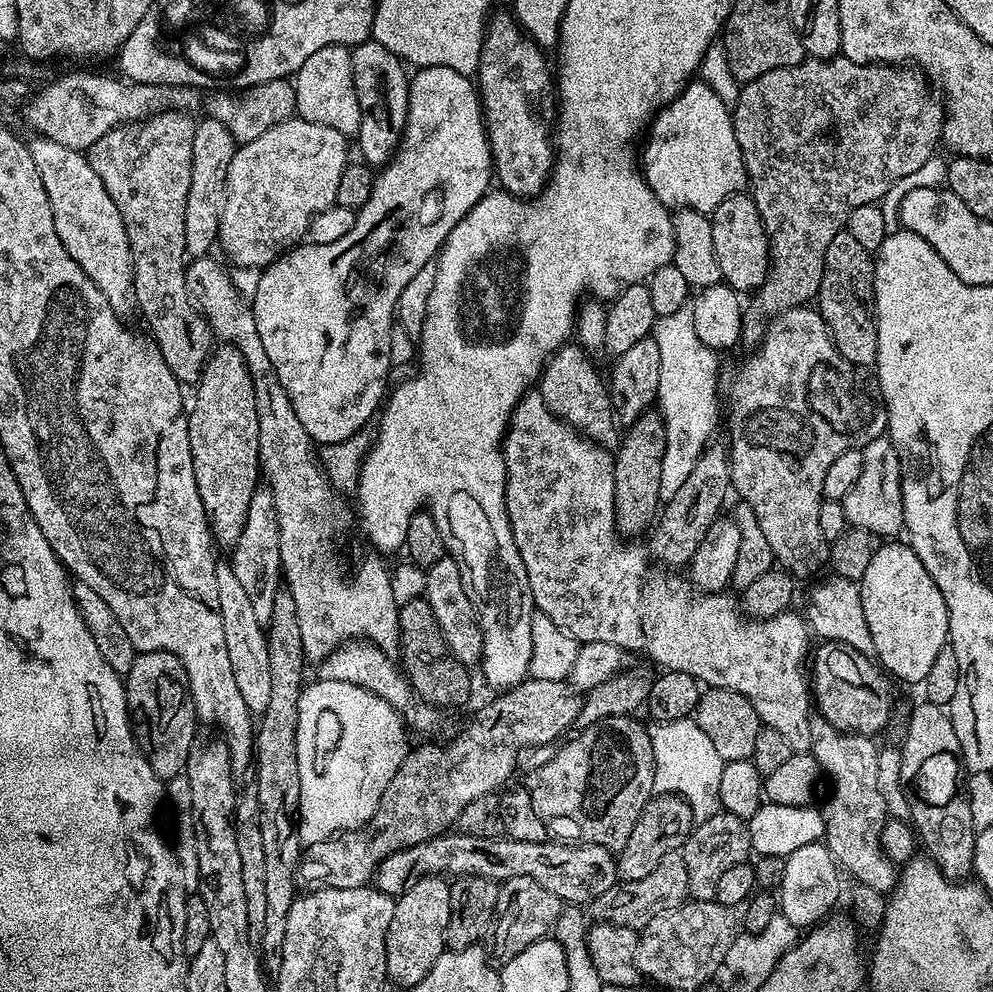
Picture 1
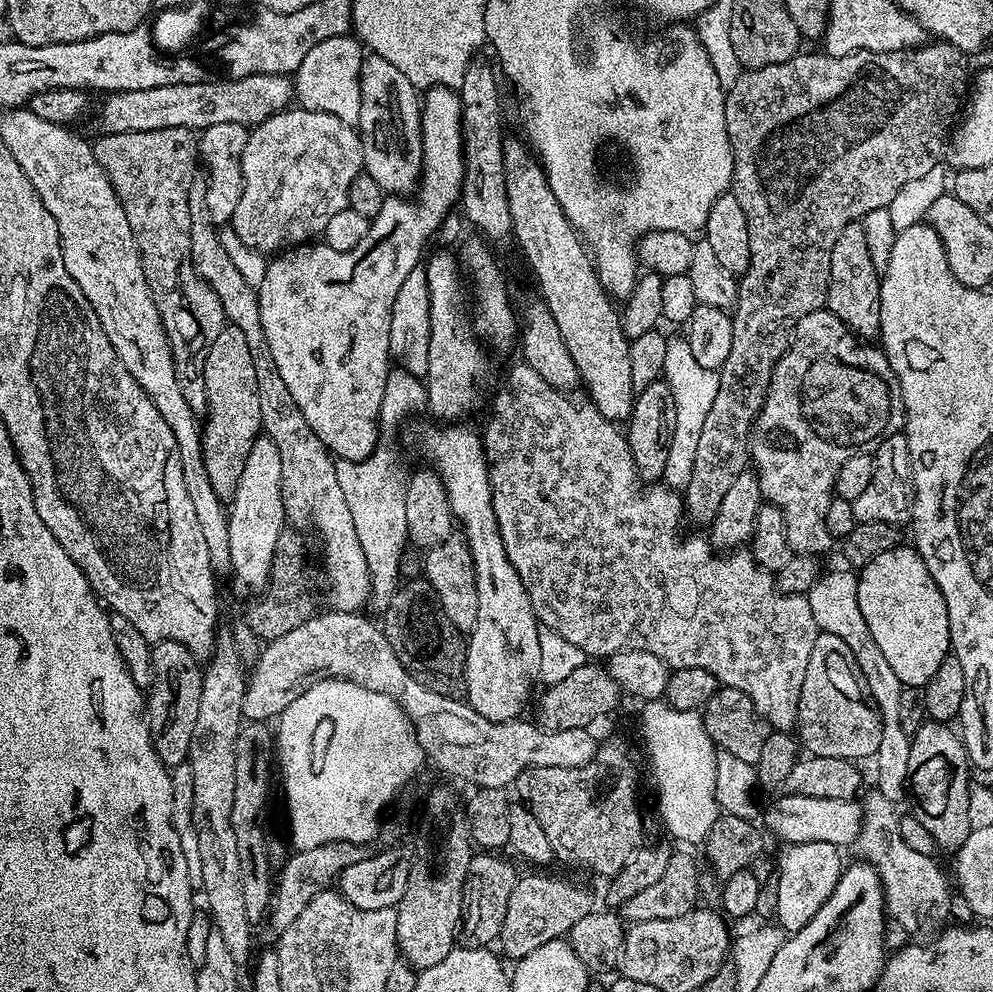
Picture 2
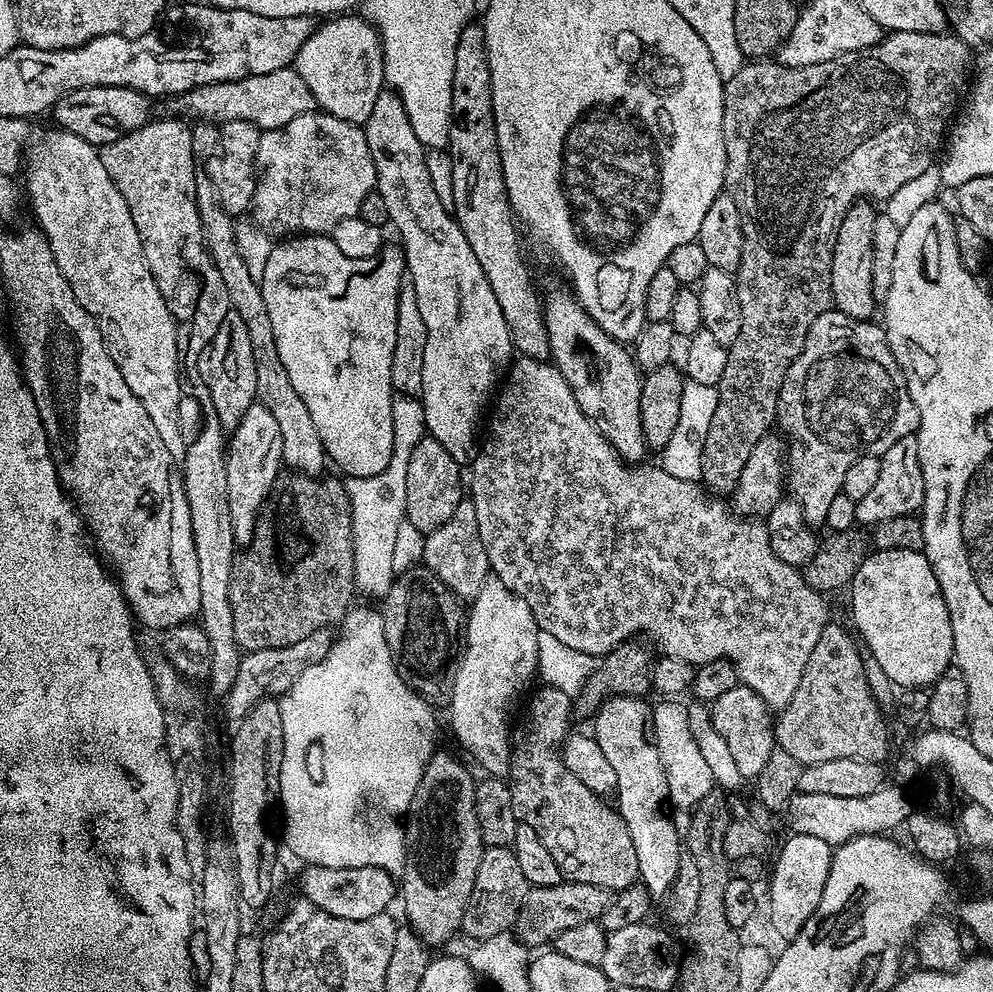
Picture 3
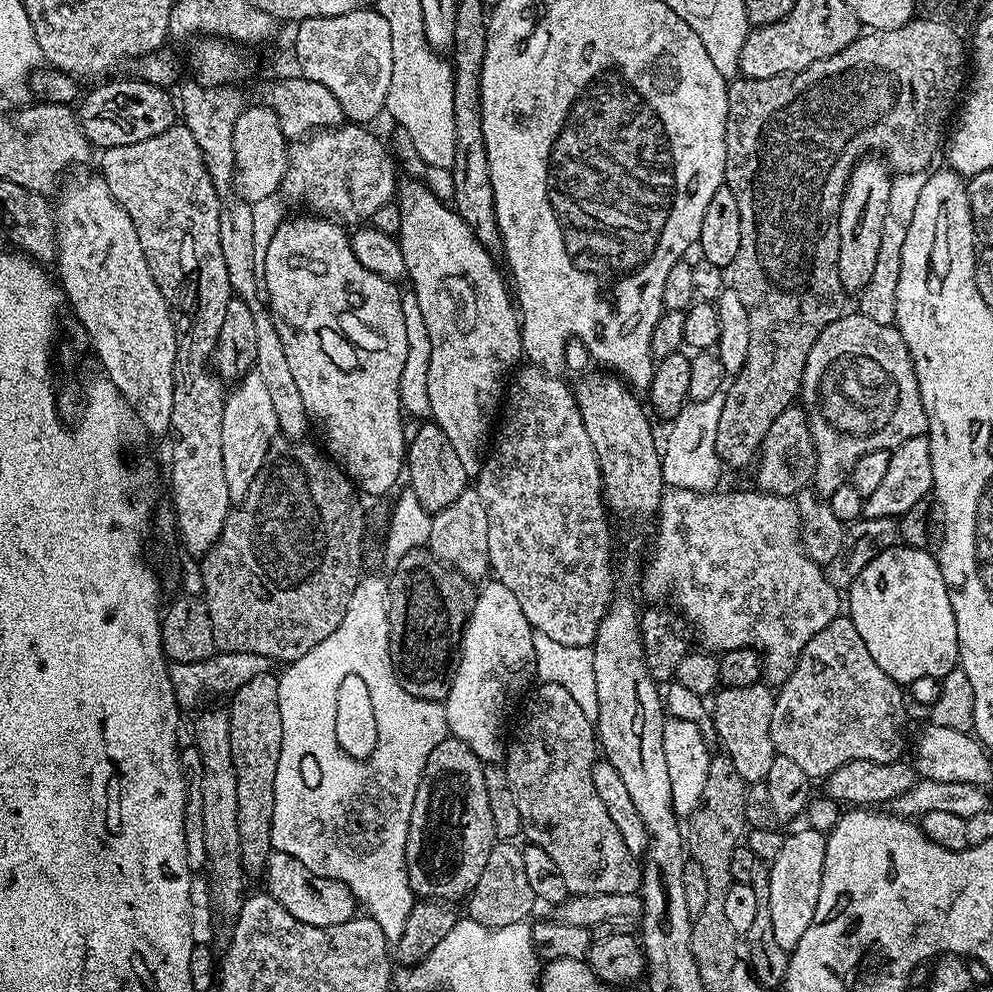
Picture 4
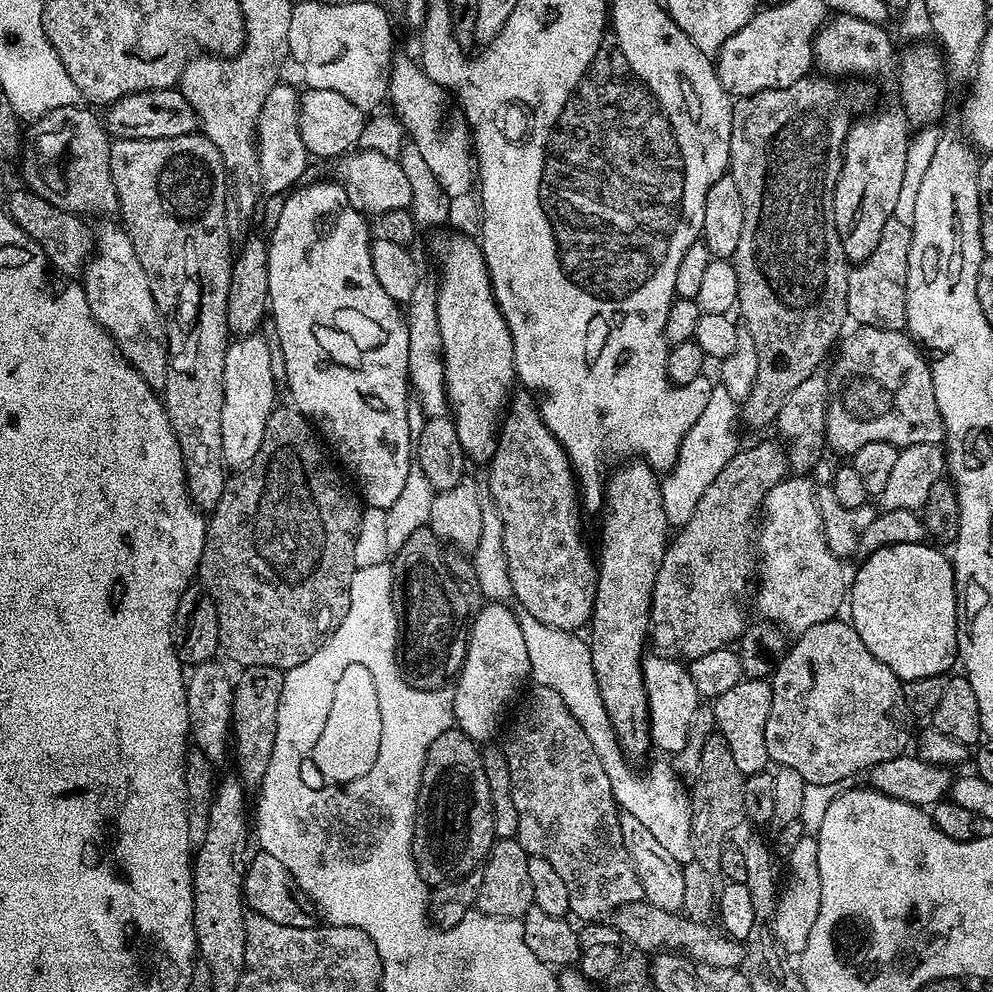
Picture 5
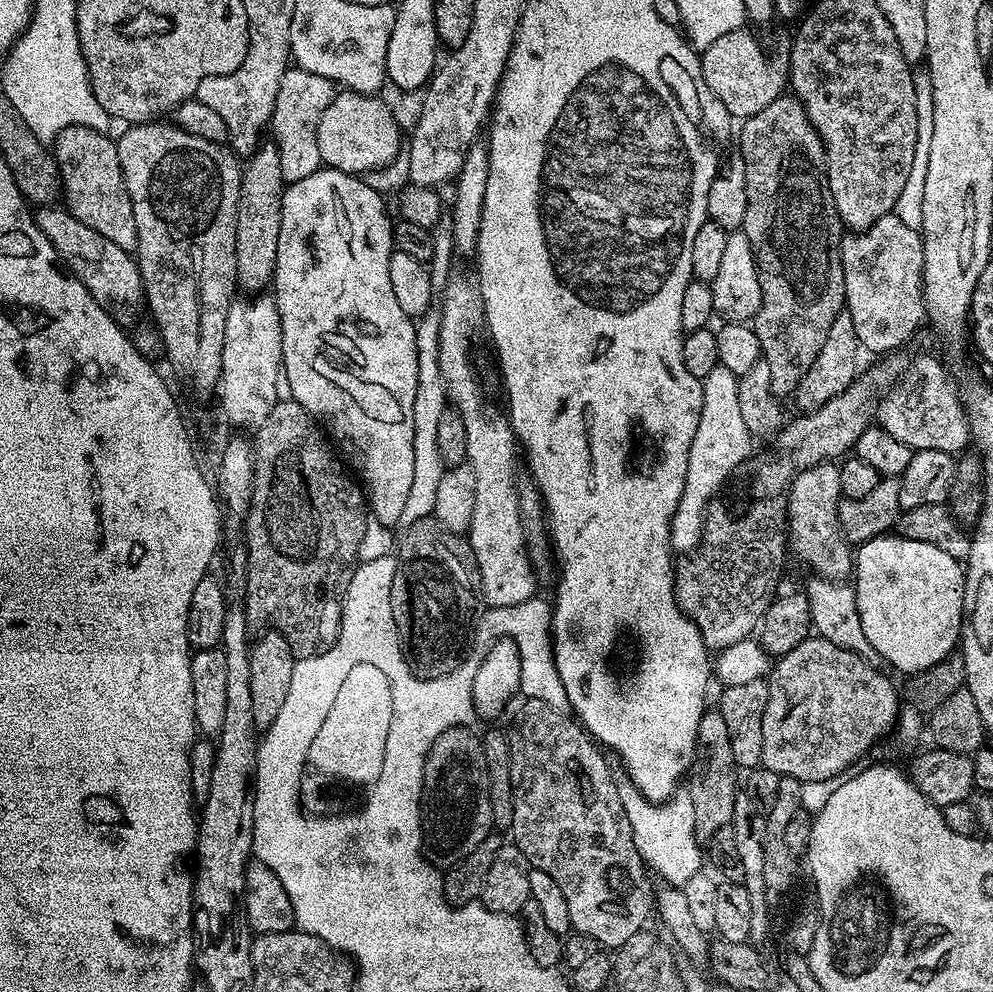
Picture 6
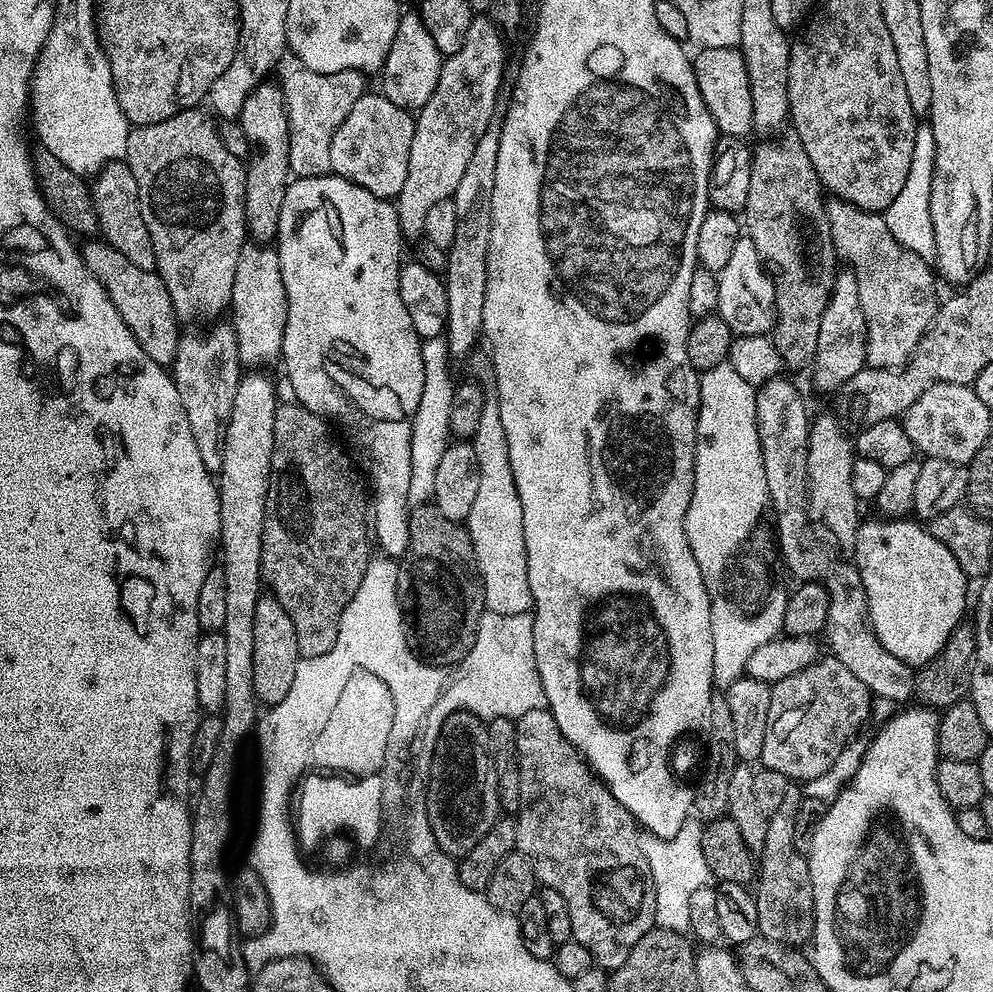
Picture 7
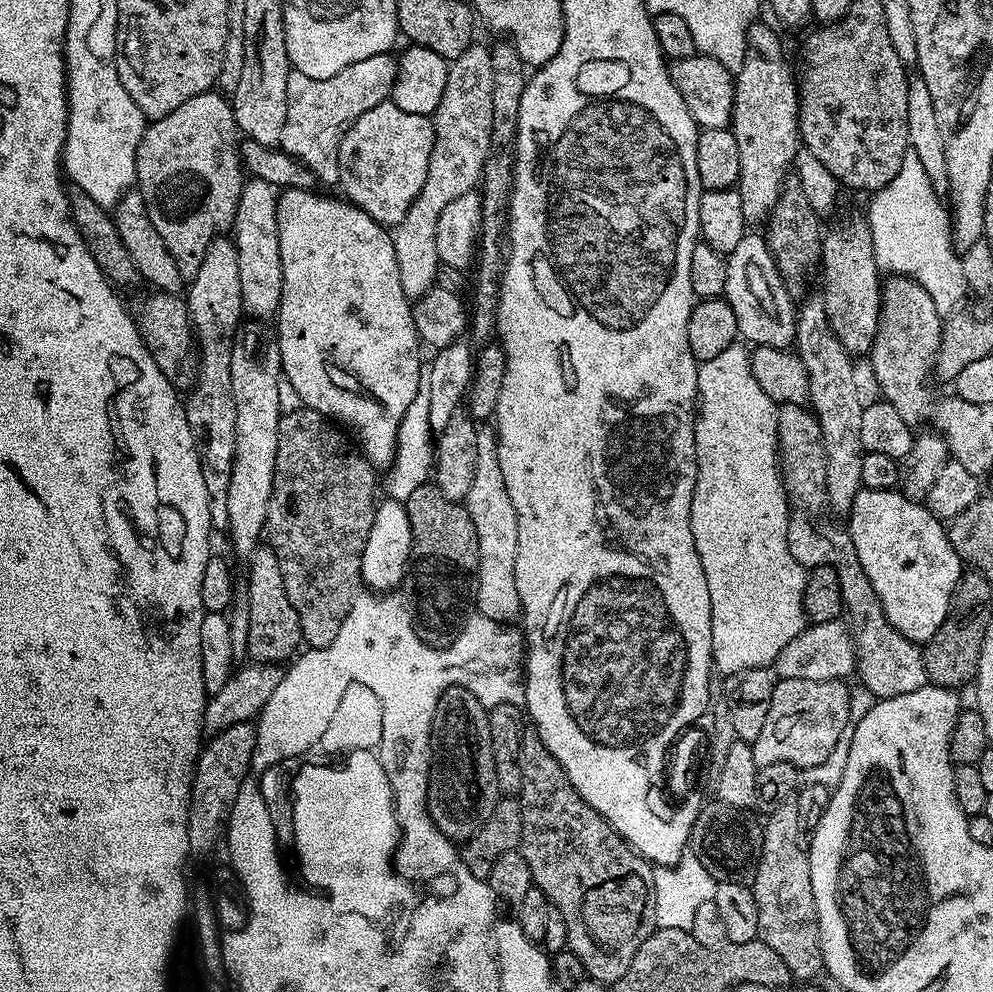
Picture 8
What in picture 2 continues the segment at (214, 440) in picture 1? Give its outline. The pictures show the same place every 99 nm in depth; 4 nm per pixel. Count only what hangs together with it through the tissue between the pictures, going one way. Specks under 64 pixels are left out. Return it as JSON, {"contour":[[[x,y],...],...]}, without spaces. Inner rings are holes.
{"contour":[[[225,323],[224,329],[214,338],[214,346],[206,354],[202,365],[204,372],[204,392],[208,395],[208,421],[202,424],[202,450],[206,462],[206,474],[210,478],[210,486],[214,486],[214,494],[222,501],[231,501],[238,490],[238,480],[242,478],[242,468],[246,466],[246,456],[250,454],[250,446],[262,435],[262,406],[258,398],[258,374],[254,374],[254,358],[250,358],[250,346],[238,326]]]}

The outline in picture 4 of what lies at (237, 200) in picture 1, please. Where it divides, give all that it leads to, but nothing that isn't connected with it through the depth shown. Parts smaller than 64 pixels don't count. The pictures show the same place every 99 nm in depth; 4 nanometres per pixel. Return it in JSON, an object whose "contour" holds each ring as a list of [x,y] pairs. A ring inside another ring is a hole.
{"contour":[[[348,122],[343,126],[313,131],[303,142],[293,143],[288,154],[288,169],[284,181],[280,184],[279,195],[285,201],[293,200],[296,204],[305,204],[308,207],[305,209],[311,215],[335,218],[344,226],[349,226],[348,224],[360,226],[371,221],[374,210],[393,203],[398,187],[398,175],[396,176],[397,167],[394,165],[389,145],[385,141],[383,144],[374,133],[368,131],[372,130]]]}

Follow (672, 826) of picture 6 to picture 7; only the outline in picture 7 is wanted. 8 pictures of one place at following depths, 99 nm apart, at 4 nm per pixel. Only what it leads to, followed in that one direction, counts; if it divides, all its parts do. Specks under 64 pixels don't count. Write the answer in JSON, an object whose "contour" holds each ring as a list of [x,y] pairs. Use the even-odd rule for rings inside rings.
{"contour":[[[694,816],[688,817],[679,828],[676,835],[671,838],[646,834],[641,837],[640,845],[646,860],[650,864],[651,877],[655,888],[655,925],[662,929],[674,930],[681,934],[690,930],[689,904],[690,897],[695,890],[705,887],[711,879],[709,866],[706,865],[705,855],[702,854],[703,823]]]}

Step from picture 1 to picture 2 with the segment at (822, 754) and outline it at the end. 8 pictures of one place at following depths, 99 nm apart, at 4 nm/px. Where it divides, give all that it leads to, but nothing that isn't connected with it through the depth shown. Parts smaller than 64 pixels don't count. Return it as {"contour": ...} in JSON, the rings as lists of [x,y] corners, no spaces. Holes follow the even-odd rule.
{"contour":[[[876,790],[870,792],[862,800],[861,830],[855,840],[854,850],[860,855],[857,857],[878,874],[887,915],[891,919],[893,916],[908,932],[928,932],[935,924],[943,925],[943,920],[948,916],[948,907],[952,904],[952,896],[948,893],[949,877],[948,880],[944,877],[943,870],[935,864],[937,861],[933,857],[918,854],[918,850],[902,842],[901,813],[892,812],[894,804]]]}

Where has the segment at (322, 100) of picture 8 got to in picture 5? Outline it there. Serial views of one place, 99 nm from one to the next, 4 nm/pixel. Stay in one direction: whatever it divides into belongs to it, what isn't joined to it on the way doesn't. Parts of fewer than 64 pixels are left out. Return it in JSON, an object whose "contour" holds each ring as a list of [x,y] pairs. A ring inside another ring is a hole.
{"contour":[[[281,82],[266,94],[256,123],[256,149],[260,152],[258,179],[268,194],[284,194],[301,183],[310,157],[300,133],[300,96],[287,82]]]}

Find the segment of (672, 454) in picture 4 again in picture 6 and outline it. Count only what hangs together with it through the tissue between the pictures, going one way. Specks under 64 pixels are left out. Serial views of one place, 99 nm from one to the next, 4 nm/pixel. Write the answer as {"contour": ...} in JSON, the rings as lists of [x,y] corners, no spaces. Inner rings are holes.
{"contour":[[[717,367],[702,377],[700,390],[700,417],[694,442],[690,446],[690,462],[686,470],[686,482],[682,486],[682,498],[670,526],[670,545],[677,553],[687,554],[700,545],[704,521],[709,504],[717,499],[720,487],[732,476],[732,471],[752,452],[754,437],[742,419],[738,406],[738,378],[730,370]]]}

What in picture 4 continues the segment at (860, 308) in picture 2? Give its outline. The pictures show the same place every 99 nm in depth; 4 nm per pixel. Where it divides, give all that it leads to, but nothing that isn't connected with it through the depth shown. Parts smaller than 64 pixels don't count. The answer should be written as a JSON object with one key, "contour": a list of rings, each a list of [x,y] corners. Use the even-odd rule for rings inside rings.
{"contour":[[[865,158],[854,166],[836,216],[838,226],[838,278],[845,293],[858,294],[870,282],[878,249],[882,243],[882,226],[888,217],[893,173],[883,159]]]}

